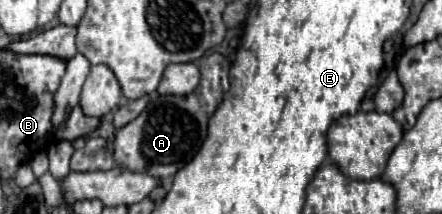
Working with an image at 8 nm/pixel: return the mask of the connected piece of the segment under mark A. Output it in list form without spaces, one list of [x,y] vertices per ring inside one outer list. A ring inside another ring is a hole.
[[[221,54],[203,56],[199,62],[201,84],[187,96],[157,96],[151,104],[129,124],[115,132],[113,140],[113,158],[119,168],[131,172],[145,172],[155,178],[173,176],[183,168],[201,148],[207,122],[219,106],[223,94],[229,90],[229,60]]]

